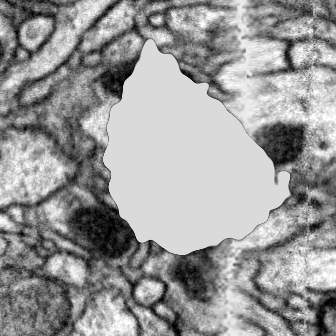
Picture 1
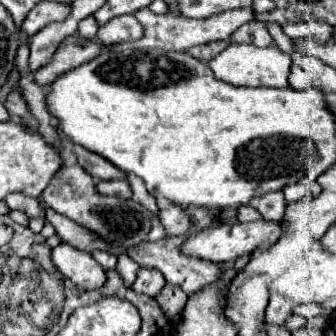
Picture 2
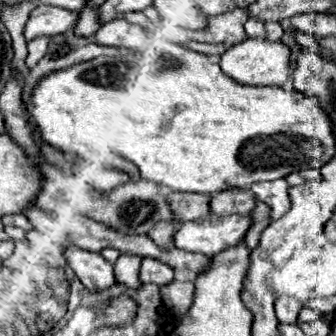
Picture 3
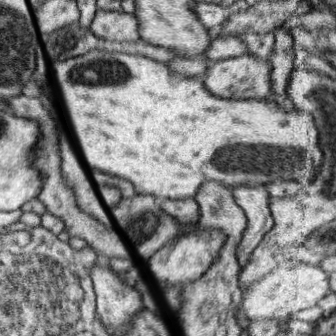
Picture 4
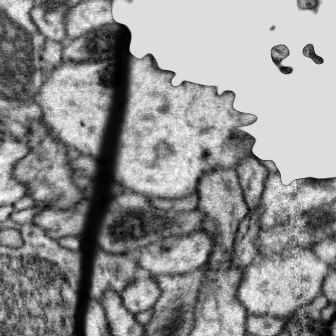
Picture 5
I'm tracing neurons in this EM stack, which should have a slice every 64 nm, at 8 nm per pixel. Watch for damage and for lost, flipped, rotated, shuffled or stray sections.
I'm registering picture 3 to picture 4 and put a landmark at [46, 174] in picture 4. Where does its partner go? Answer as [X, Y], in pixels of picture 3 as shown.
[21, 190]

